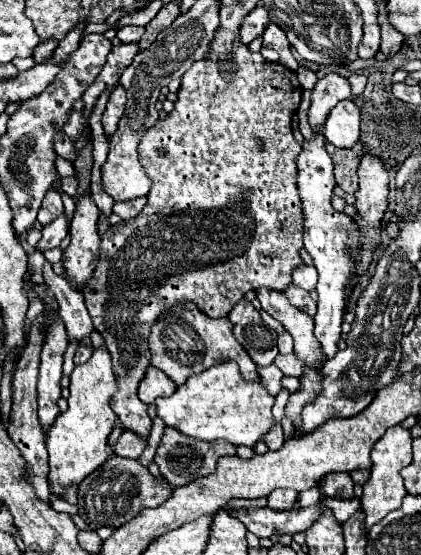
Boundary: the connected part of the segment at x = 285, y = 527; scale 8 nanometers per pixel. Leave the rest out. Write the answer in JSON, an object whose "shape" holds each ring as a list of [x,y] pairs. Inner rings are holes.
{"shape":[[[268,506],[264,508],[250,508],[250,510],[230,510],[232,516],[236,516],[244,526],[254,532],[258,538],[262,536],[274,536],[274,532],[280,534],[296,534],[304,532],[318,516],[320,508],[300,508],[300,510],[288,510],[288,512],[276,512]]]}

